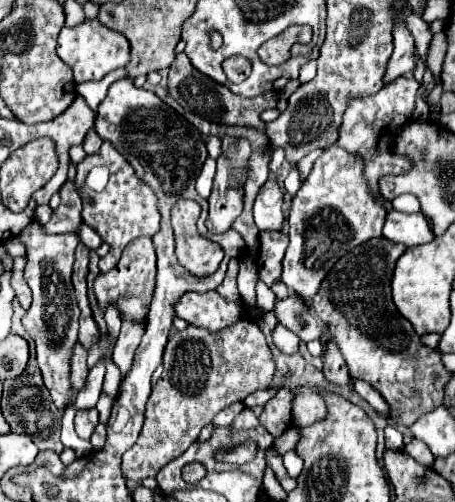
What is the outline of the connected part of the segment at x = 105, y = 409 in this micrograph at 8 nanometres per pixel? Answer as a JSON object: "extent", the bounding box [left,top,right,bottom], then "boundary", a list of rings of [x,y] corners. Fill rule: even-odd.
{"extent":[96,392,113,422],"boundary":[[[101,392],[96,408],[99,411],[99,422],[107,422],[110,417],[113,399],[104,392]]]}

